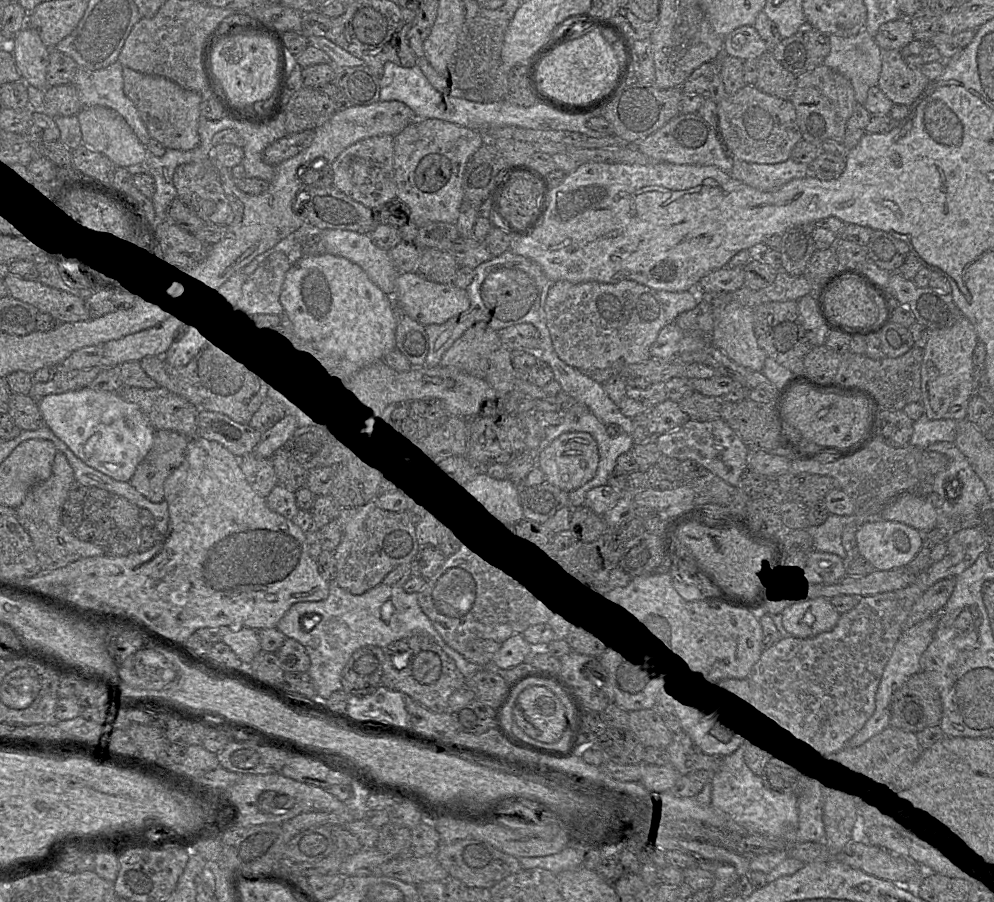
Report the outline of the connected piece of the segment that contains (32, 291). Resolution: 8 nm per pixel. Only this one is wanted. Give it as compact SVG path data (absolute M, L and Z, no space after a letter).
M11 272L5 273L5 285L13 298L36 307L39 312L49 313L62 322L91 319L85 299L73 293L40 281L24 279Z

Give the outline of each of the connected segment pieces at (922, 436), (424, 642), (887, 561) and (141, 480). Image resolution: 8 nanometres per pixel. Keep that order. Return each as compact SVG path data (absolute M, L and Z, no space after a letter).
M925 411L913 423L913 434L909 444L920 449L926 449L936 442L954 443L957 435L958 421L952 419L930 420Z
M428 633L408 635L384 648L383 686L410 696L415 702L436 713L450 711L449 698L466 685L466 678L455 661Z
M882 518L859 523L856 531L859 555L868 560L876 570L905 567L918 553L923 543L923 533L906 524Z
M156 430L152 448L137 466L131 485L152 502L164 501L164 483L183 463L189 442L178 432Z

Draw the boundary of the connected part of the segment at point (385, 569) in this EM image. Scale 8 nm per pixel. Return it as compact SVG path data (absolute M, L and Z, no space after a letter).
M370 502L356 508L342 508L337 519L341 521L343 539L334 551L334 582L352 594L361 595L381 584L396 567L412 563L420 549L417 527L409 512L386 511Z

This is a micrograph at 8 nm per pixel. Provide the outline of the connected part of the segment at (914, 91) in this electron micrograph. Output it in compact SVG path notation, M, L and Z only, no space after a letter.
M899 50L882 51L882 67L877 86L894 104L910 106L929 82L920 69L905 62Z

